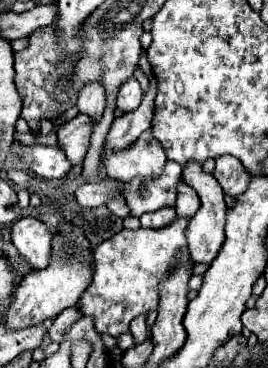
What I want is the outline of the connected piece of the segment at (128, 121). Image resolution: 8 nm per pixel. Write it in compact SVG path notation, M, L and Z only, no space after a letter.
M156 79L150 81L150 87L148 87L148 93L144 95L140 107L136 111L130 111L122 117L116 117L112 127L110 127L110 133L106 137L106 147L104 147L104 153L106 151L112 151L112 149L124 149L128 145L132 145L140 133L144 133L146 129L150 129L150 123L152 123L152 115L154 115L154 97L156 97Z

